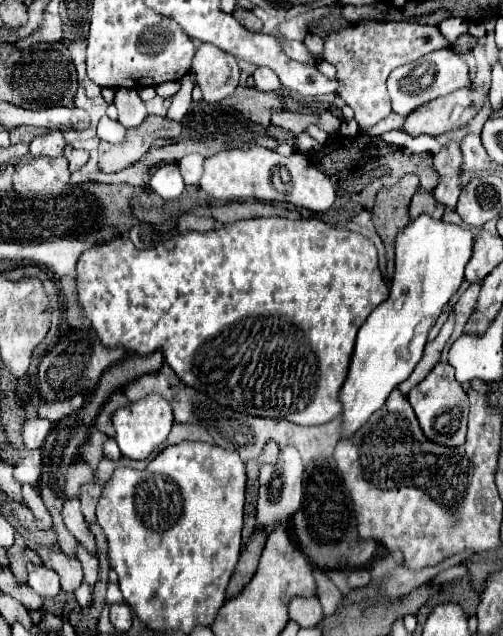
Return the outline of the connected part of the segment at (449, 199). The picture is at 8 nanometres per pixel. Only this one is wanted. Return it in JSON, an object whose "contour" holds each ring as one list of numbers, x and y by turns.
{"contour":[[449,140,445,148,441,148,437,154,433,154,433,164,439,174,439,184,435,186,433,194,435,198,447,208,455,208,459,192,461,192,461,164,463,154,457,140]]}

